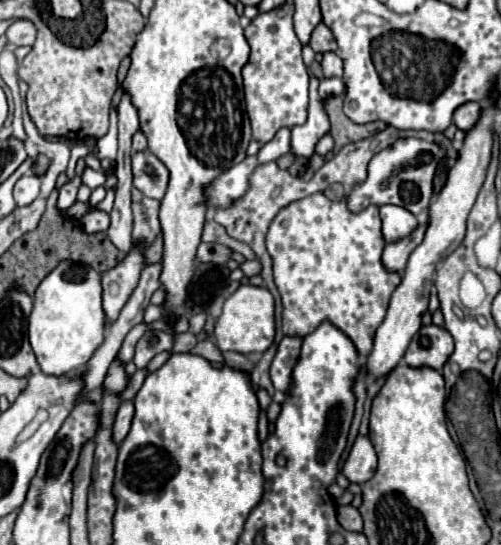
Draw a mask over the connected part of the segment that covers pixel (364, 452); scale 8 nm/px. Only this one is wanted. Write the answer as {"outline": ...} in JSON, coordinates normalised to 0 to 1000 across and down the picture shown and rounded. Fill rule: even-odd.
{"outline":[[[713,800],[697,840],[685,855],[685,870],[697,877],[697,884],[725,888],[733,884],[752,859],[752,833],[745,826],[745,815],[733,800]]]}

